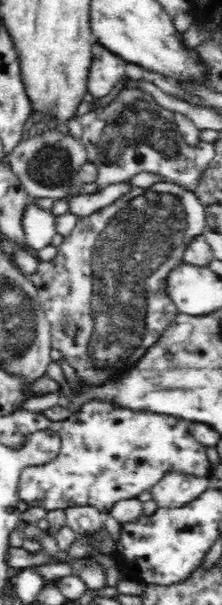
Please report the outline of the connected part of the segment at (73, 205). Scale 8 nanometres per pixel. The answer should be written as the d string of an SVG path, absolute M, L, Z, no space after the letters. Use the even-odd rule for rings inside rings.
M124 181L111 184L96 193L76 195L68 200L68 212L79 217L87 216L89 213L97 212L98 209L111 204L123 193L129 192L131 187L128 182Z

